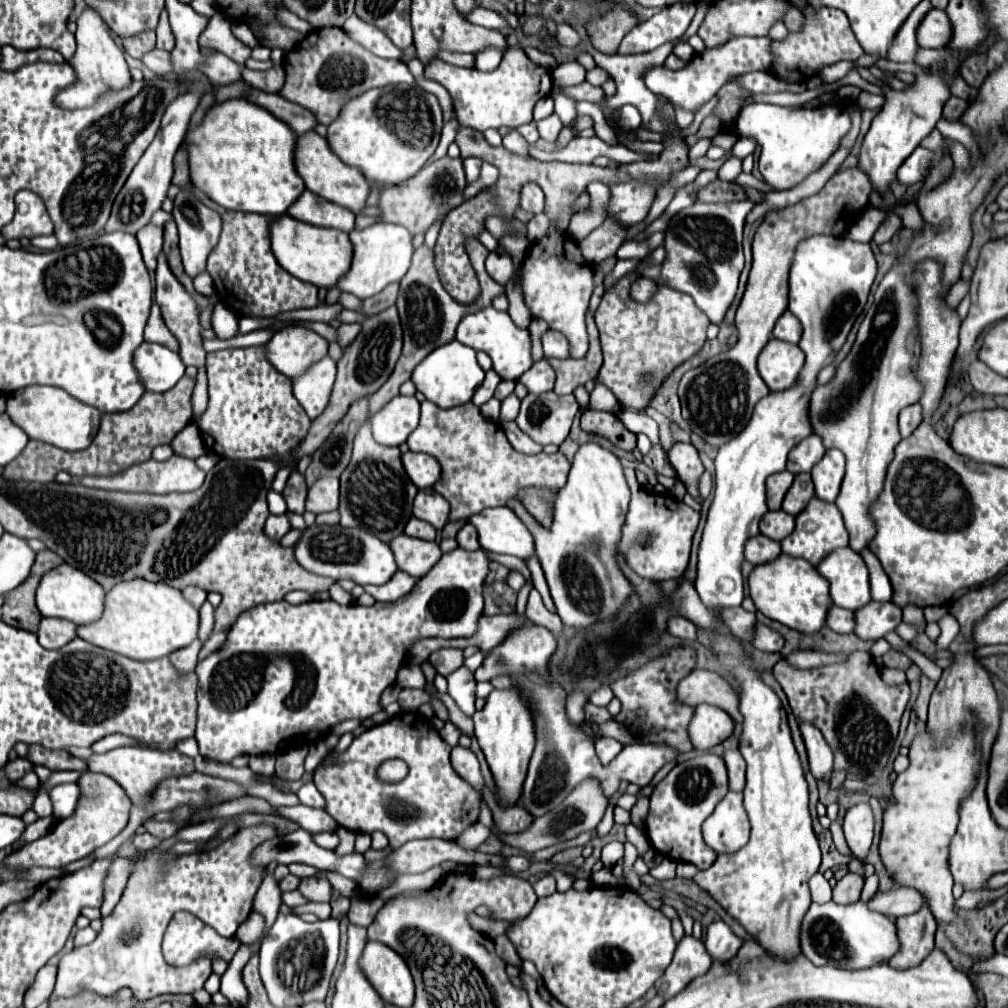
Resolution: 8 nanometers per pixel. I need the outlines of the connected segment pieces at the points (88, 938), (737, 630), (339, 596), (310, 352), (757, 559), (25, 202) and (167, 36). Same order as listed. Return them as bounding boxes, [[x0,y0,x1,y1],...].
[[75,927,97,947],[721,607,757,643],[329,583,353,605],[265,327,327,377],[745,535,781,565],[1,191,53,239],[157,11,175,51]]

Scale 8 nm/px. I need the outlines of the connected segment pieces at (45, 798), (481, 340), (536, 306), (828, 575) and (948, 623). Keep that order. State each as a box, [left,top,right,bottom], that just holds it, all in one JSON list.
[[33,791,53,817],[457,307,533,381],[521,227,593,358],[817,549,871,611],[937,613,961,649]]

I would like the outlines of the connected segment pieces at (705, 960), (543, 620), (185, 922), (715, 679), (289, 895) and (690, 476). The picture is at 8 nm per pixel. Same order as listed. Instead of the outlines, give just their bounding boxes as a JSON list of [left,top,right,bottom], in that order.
[[655,935,711,999],[525,589,563,635],[163,911,239,967],[677,669,743,723],[282,890,308,908],[669,443,703,499]]

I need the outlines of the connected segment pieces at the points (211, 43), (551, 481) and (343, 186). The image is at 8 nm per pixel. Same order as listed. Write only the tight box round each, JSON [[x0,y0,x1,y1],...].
[[199,12,251,65],[407,399,571,521],[295,131,369,215]]

